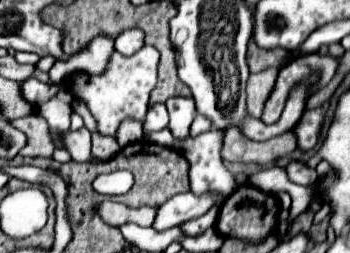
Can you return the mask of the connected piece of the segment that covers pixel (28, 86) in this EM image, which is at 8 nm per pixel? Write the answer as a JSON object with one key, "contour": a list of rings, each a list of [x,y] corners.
{"contour":[[[28,78],[28,80],[24,80],[22,84],[20,84],[20,90],[22,90],[22,96],[30,102],[30,104],[34,104],[34,108],[40,108],[46,100],[50,100],[54,94],[56,94],[56,90],[58,90],[58,86],[46,86],[46,84],[42,84],[38,78]]]}

